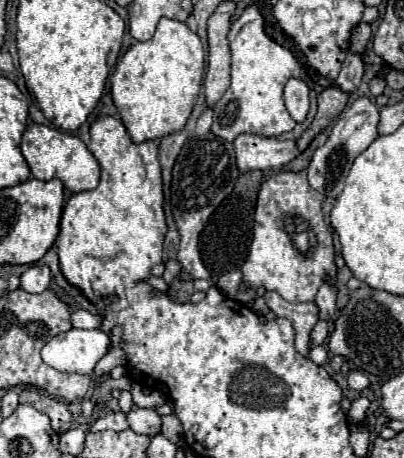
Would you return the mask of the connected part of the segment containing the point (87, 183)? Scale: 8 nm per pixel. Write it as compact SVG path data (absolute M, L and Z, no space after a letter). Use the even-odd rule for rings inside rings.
M32 123L22 135L20 143L22 155L30 167L30 173L34 179L40 181L50 181L50 179L60 179L62 185L74 193L78 191L88 191L94 189L100 181L100 165L94 159L94 155L86 149L86 145L72 133L48 127L48 125L38 125Z

